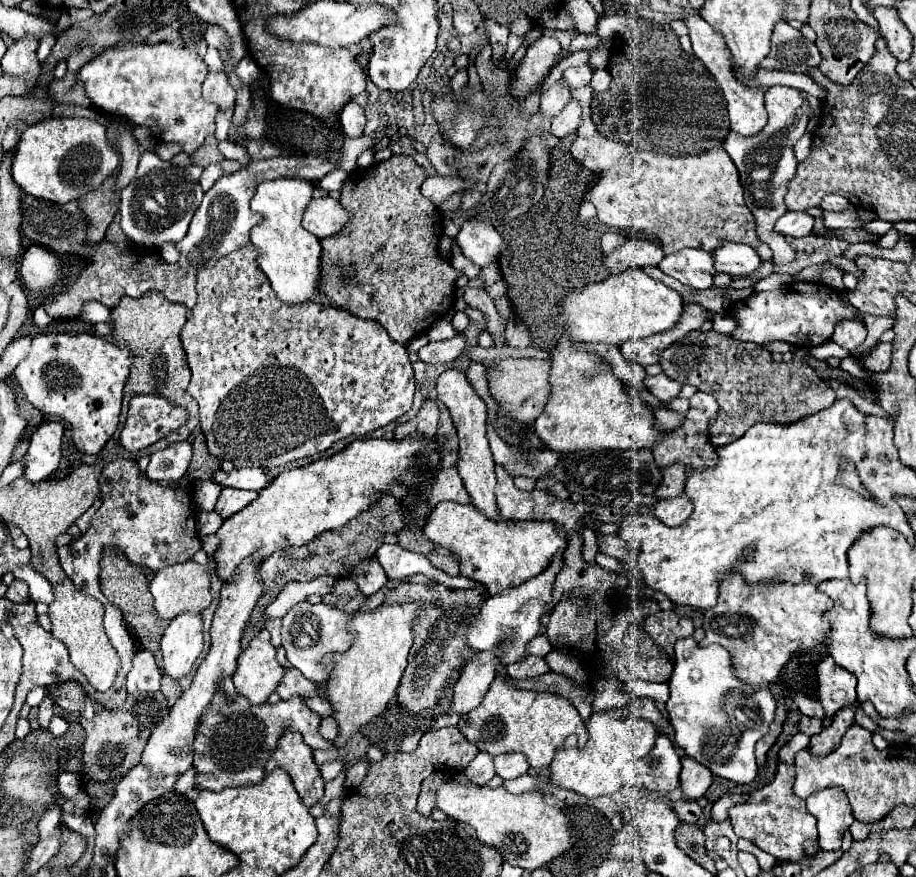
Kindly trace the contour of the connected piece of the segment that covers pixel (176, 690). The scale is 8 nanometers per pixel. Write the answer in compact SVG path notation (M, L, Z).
M163 676L163 680L161 680L161 692L163 692L163 696L167 698L169 706L173 706L173 704L177 702L177 698L181 696L181 688L179 688L177 680L173 680L173 678L169 678L169 676Z

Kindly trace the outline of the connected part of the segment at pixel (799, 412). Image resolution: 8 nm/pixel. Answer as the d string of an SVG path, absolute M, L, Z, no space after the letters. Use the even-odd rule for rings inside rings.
M695 332L695 342L685 336L661 352L663 374L679 384L691 384L717 398L717 416L709 422L707 434L713 446L725 446L741 438L753 424L775 422L793 424L809 414L817 414L835 402L835 392L817 376L805 359L809 349L796 348L790 362L775 362L765 346L735 342L719 332Z

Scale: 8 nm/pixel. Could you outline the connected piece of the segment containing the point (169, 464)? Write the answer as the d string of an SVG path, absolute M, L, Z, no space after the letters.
M187 440L171 444L169 448L151 454L151 462L145 474L155 482L177 482L187 472L191 454L193 450Z

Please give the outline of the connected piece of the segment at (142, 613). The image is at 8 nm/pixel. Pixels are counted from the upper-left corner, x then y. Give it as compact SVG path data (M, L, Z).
M105 548L103 550L103 556L101 556L101 572L99 572L101 590L107 596L107 600L123 612L123 618L125 618L127 626L133 628L133 632L137 634L137 638L143 644L143 648L145 650L151 650L155 654L157 664L161 666L159 642L161 642L163 630L167 628L169 622L163 620L163 618L159 618L157 610L153 608L153 598L151 598L151 592L149 592L149 582L147 582L147 576L145 576L143 568L127 562L125 558L127 556L119 548Z

